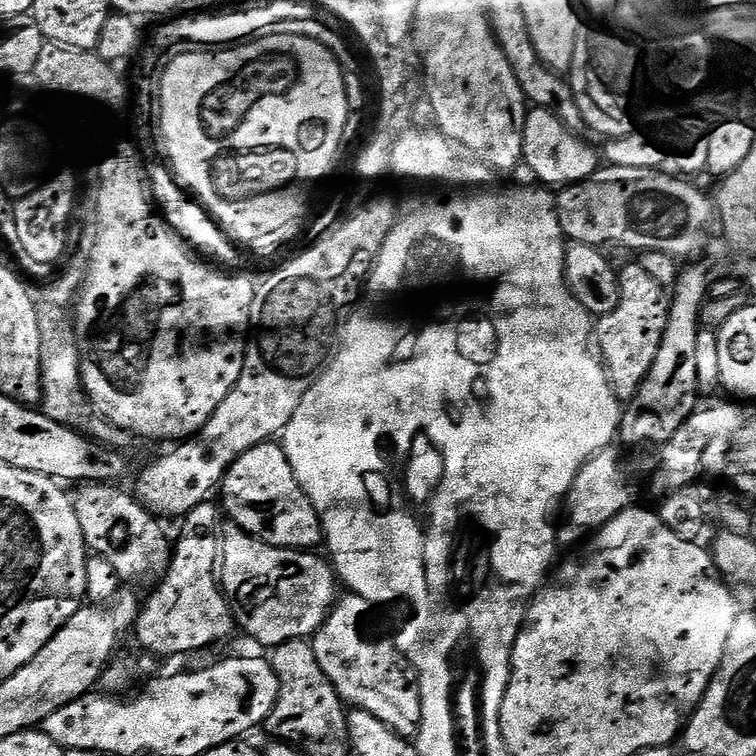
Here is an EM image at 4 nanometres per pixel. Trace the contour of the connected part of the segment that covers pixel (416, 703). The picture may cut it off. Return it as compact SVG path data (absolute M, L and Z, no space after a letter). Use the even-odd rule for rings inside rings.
M345 603L314 637L316 660L326 678L334 682L345 708L374 721L403 744L415 745L422 726L424 684L420 675L394 646L380 615L367 604L351 603Z

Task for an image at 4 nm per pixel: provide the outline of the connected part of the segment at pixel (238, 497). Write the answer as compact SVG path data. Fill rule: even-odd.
M265 446L257 452L250 453L236 469L232 482L232 520L239 531L266 546L281 548L284 552L320 552L327 545L326 530L314 506L310 506L306 494L298 490L298 482L294 482L290 466L286 466L283 451L276 449L275 452L272 446Z

